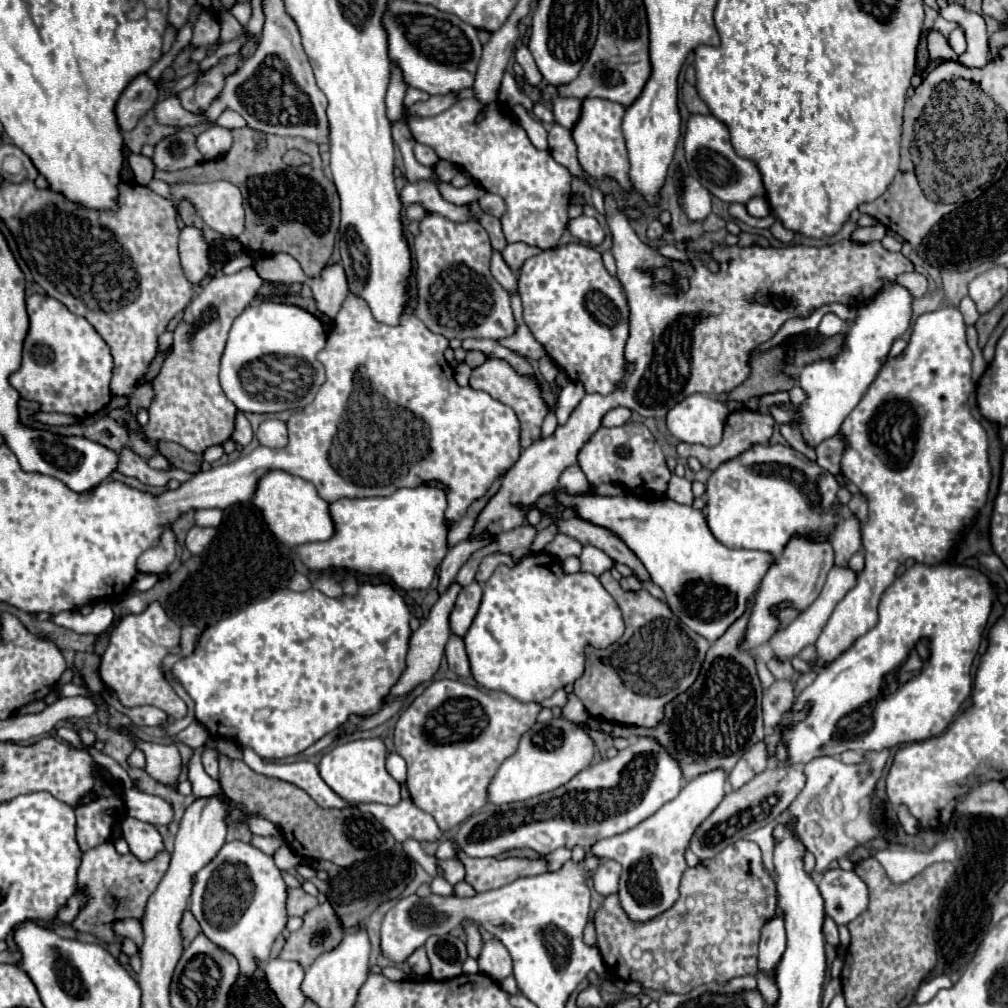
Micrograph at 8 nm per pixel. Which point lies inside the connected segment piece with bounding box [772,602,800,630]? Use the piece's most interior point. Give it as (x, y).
(785, 613)

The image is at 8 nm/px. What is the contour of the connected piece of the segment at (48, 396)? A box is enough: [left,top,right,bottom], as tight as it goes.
[10,294,112,418]

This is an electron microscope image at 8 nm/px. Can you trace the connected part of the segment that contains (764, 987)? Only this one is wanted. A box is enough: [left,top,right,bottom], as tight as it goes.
[758,972,778,1006]

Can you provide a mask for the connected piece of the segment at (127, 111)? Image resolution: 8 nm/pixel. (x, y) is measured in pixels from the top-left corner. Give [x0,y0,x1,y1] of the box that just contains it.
[116,74,158,130]

